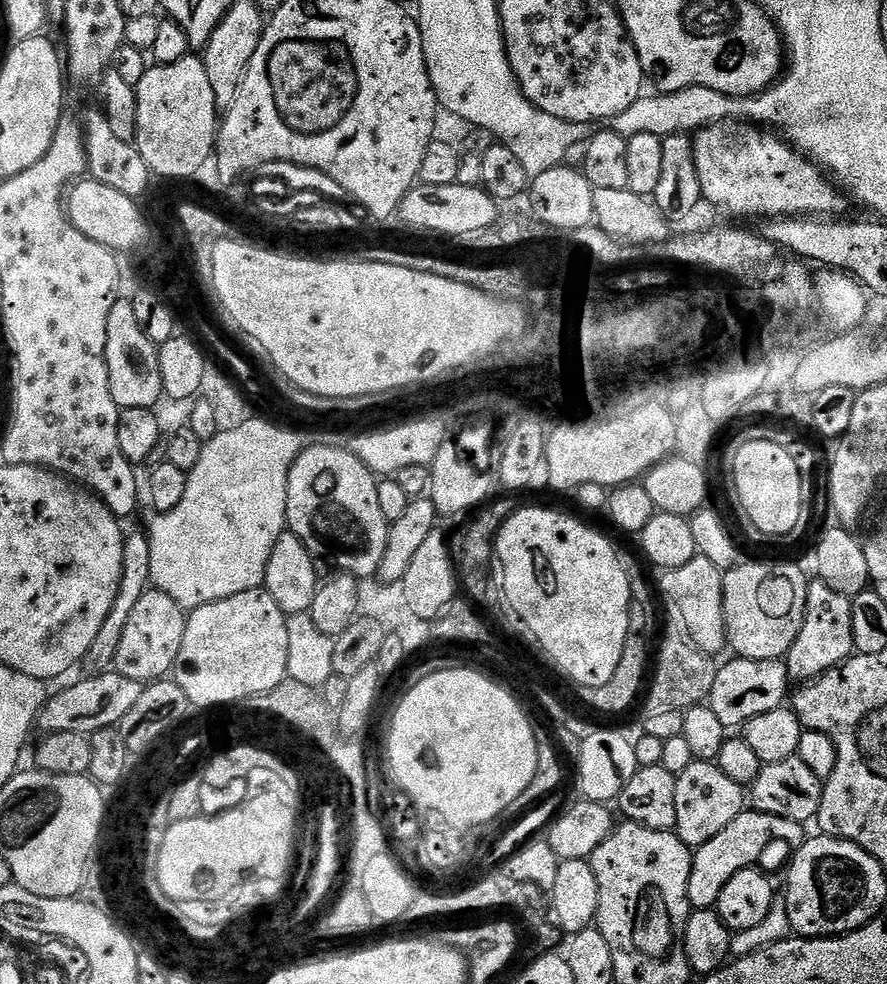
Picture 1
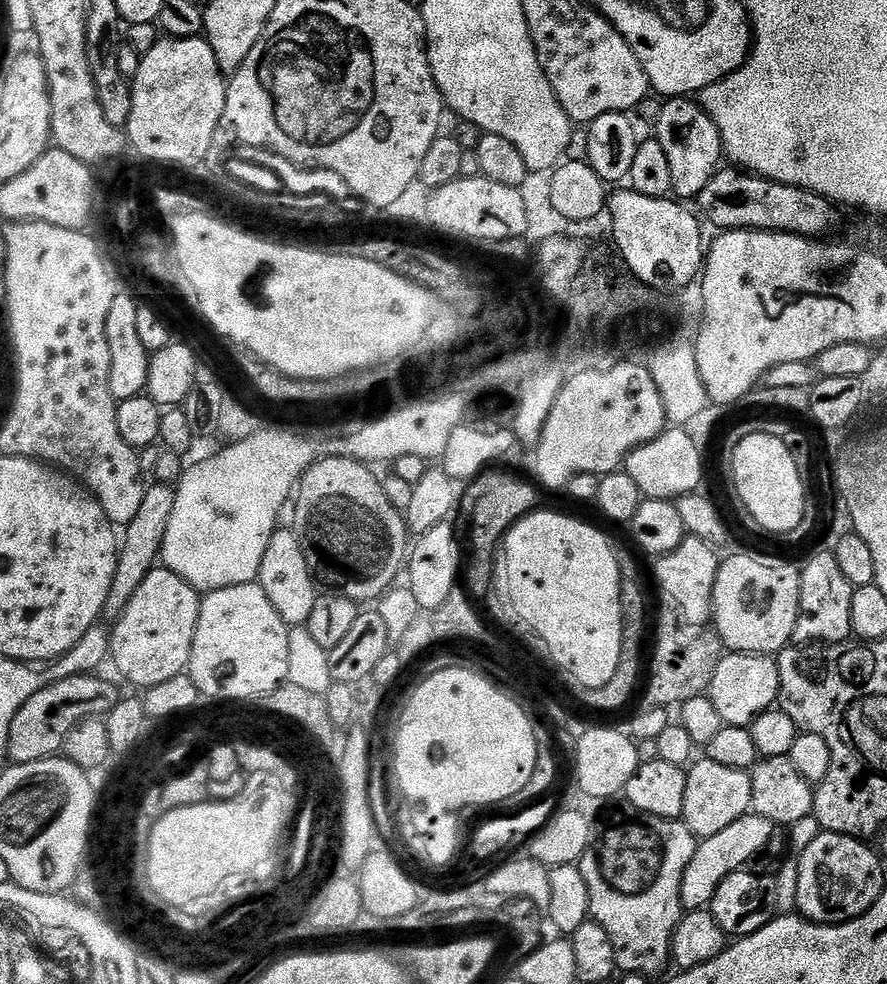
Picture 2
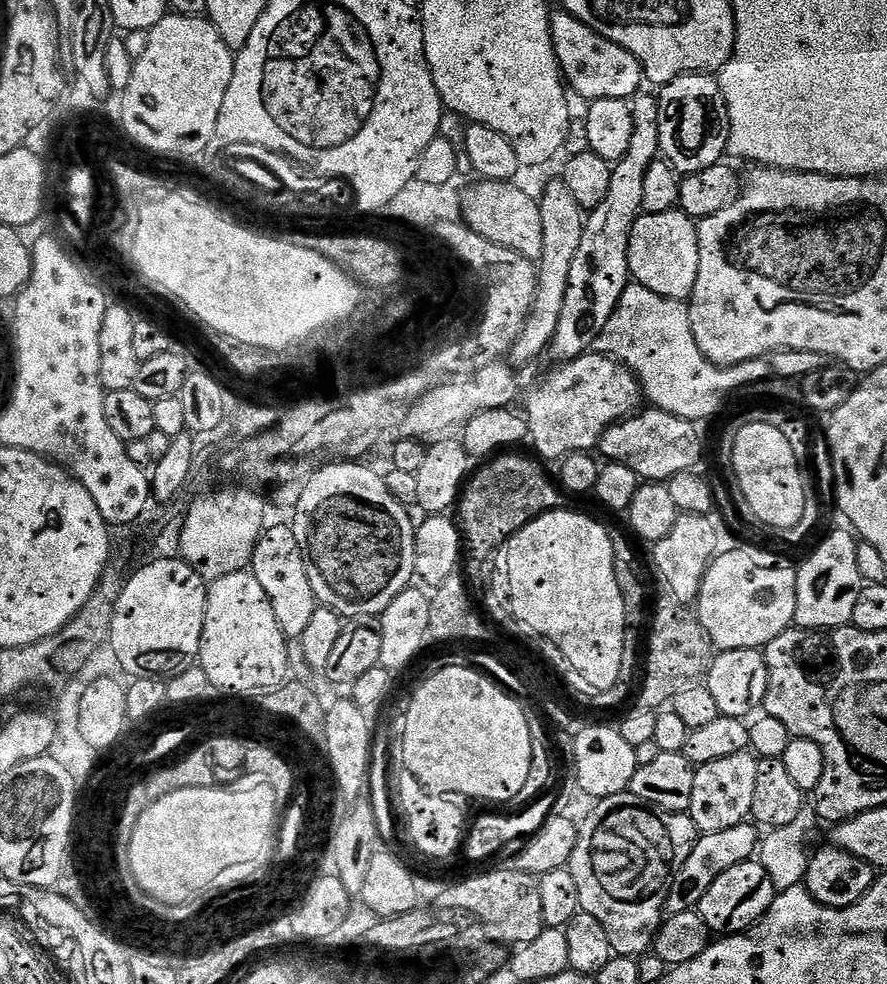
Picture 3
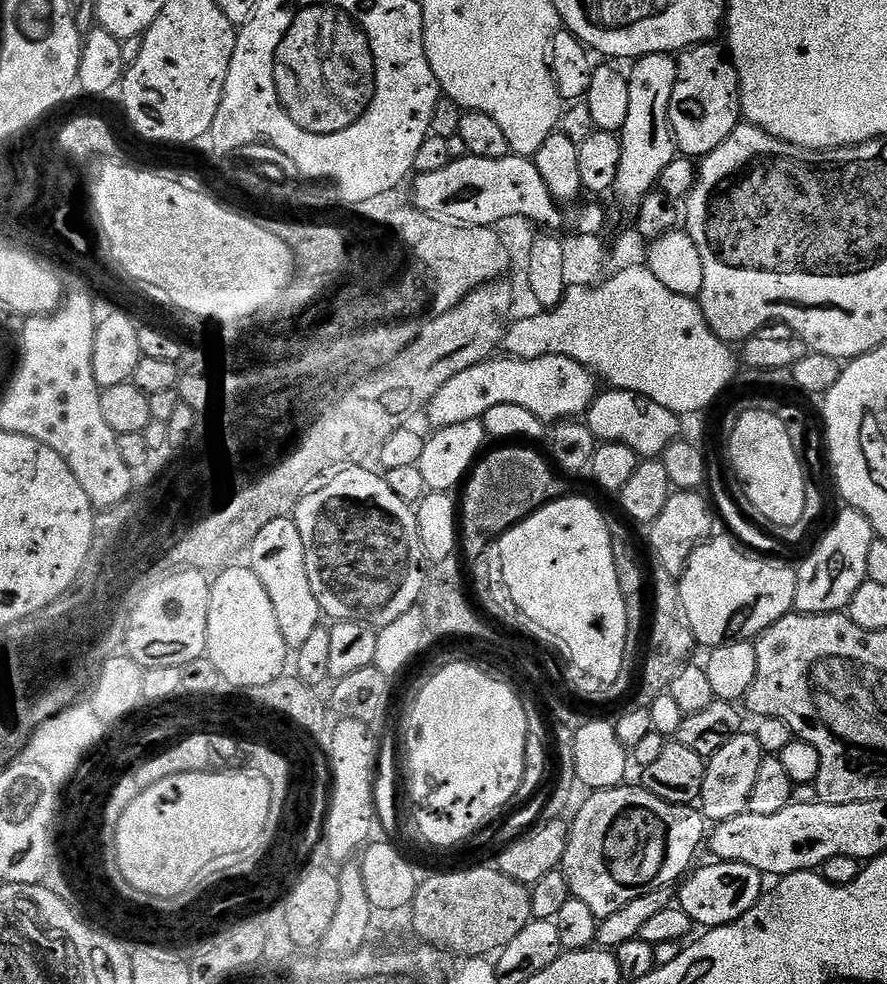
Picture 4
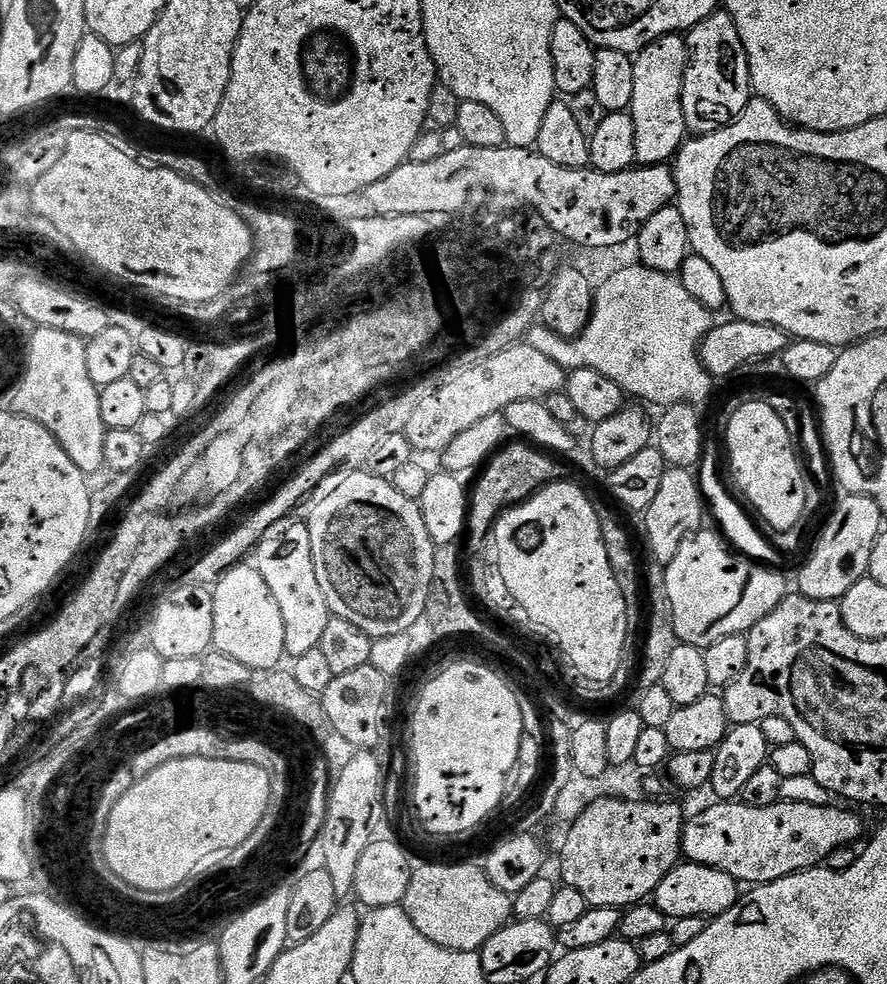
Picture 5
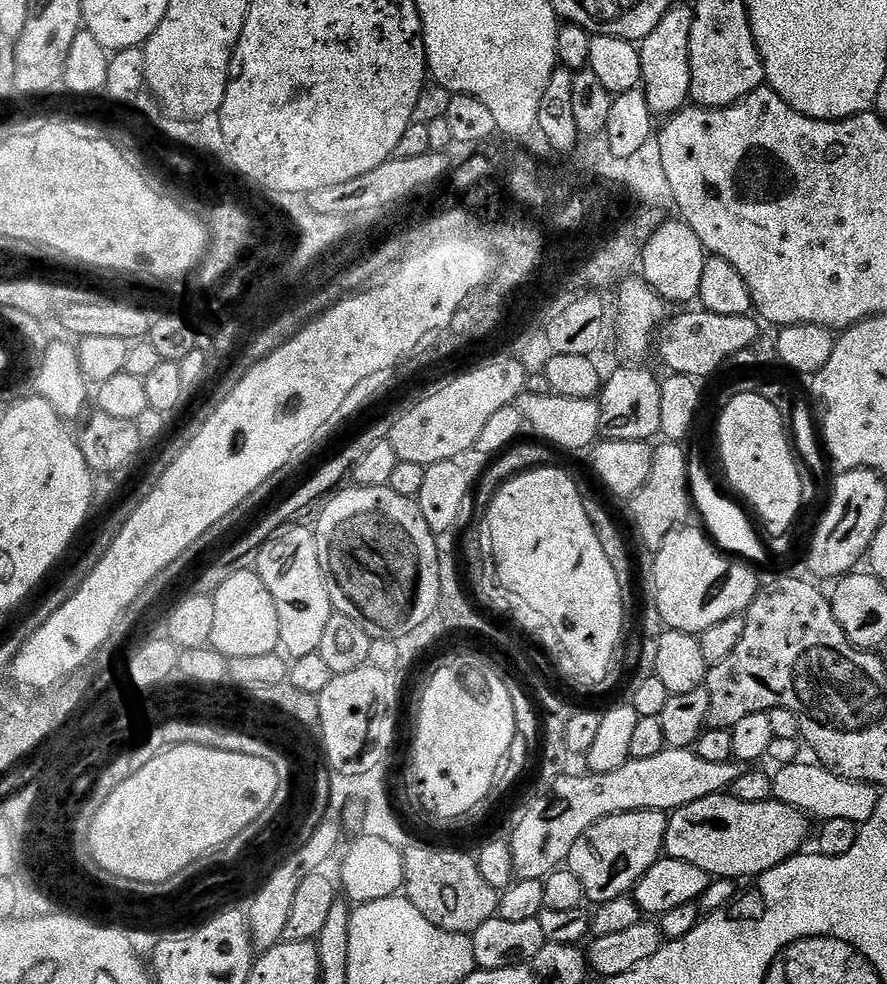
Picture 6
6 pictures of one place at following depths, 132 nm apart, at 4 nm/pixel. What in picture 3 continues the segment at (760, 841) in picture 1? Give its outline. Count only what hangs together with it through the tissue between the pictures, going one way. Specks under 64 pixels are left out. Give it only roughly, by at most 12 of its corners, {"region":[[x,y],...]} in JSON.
{"region":[[752,822],[703,833],[668,888],[665,913],[699,909],[718,874],[757,855]]}

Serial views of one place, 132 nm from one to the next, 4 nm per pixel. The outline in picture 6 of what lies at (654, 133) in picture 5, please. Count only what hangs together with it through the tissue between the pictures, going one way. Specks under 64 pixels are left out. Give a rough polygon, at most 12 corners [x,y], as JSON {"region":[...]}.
{"region":[[677,3],[639,41],[653,117],[689,103],[693,9]]}

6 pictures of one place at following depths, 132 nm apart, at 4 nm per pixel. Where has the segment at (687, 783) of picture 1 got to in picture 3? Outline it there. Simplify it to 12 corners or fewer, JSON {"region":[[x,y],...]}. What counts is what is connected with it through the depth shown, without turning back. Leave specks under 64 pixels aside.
{"region":[[751,751],[699,765],[687,810],[697,833],[752,814]]}

